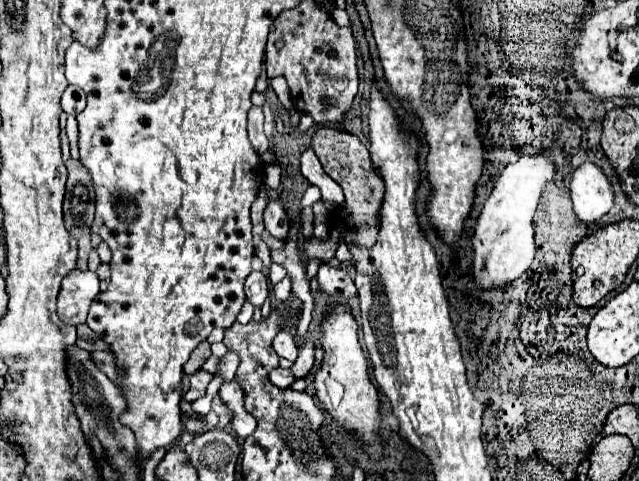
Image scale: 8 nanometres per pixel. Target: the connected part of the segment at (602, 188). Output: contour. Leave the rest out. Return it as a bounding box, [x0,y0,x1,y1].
[569,163,613,225]

